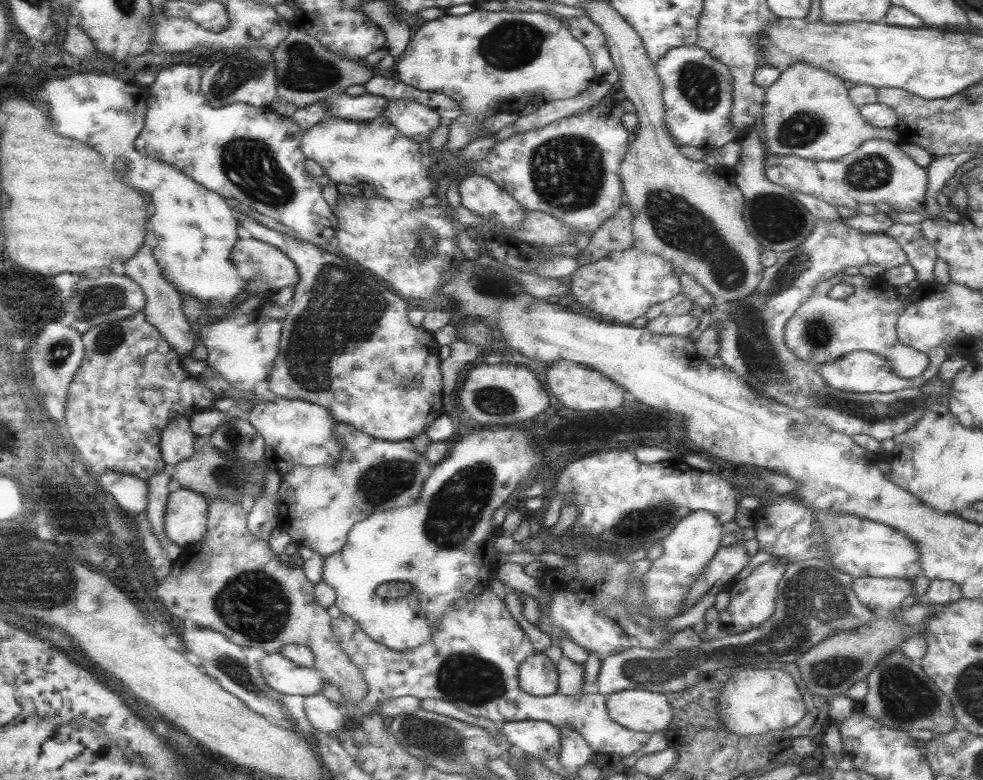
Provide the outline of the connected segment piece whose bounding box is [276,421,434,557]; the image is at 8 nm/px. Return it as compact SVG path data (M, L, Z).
M333 424L337 443L341 445L341 454L335 464L305 467L286 465L281 470L278 490L278 522L276 528L285 531L290 540L298 547L309 548L319 556L329 556L339 552L345 544L349 529L358 520L363 520L375 510L389 510L413 504L417 500L421 485L431 473L431 464L423 455L415 452L413 445L407 441L386 441L373 438L364 432L355 430L349 424Z

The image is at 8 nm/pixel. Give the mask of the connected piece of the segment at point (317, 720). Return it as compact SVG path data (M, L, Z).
M321 692L303 696L302 707L307 722L313 728L313 733L331 734L347 725L345 711L341 710L335 702L327 700Z

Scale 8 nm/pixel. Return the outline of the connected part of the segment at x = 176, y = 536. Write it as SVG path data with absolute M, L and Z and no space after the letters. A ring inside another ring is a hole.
M179 488L169 492L163 535L179 548L197 542L206 530L208 500L199 492Z

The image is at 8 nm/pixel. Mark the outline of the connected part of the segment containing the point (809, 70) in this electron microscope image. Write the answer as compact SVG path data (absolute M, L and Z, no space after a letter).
M795 63L781 71L773 84L764 90L761 120L767 154L830 161L853 152L867 140L899 143L893 127L875 128L861 118L859 109L847 96L848 87L843 79L807 63Z

